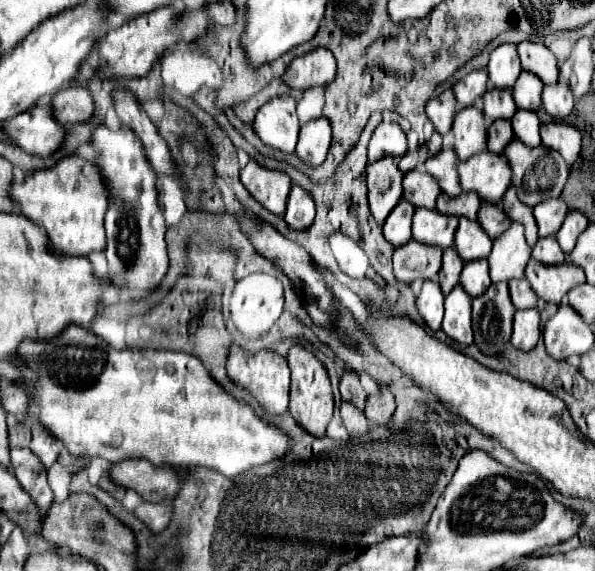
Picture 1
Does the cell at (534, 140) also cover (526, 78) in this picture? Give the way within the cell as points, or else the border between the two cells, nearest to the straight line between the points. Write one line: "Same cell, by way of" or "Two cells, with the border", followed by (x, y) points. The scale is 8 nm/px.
Two cells, with the border (518, 108), (535, 111)

